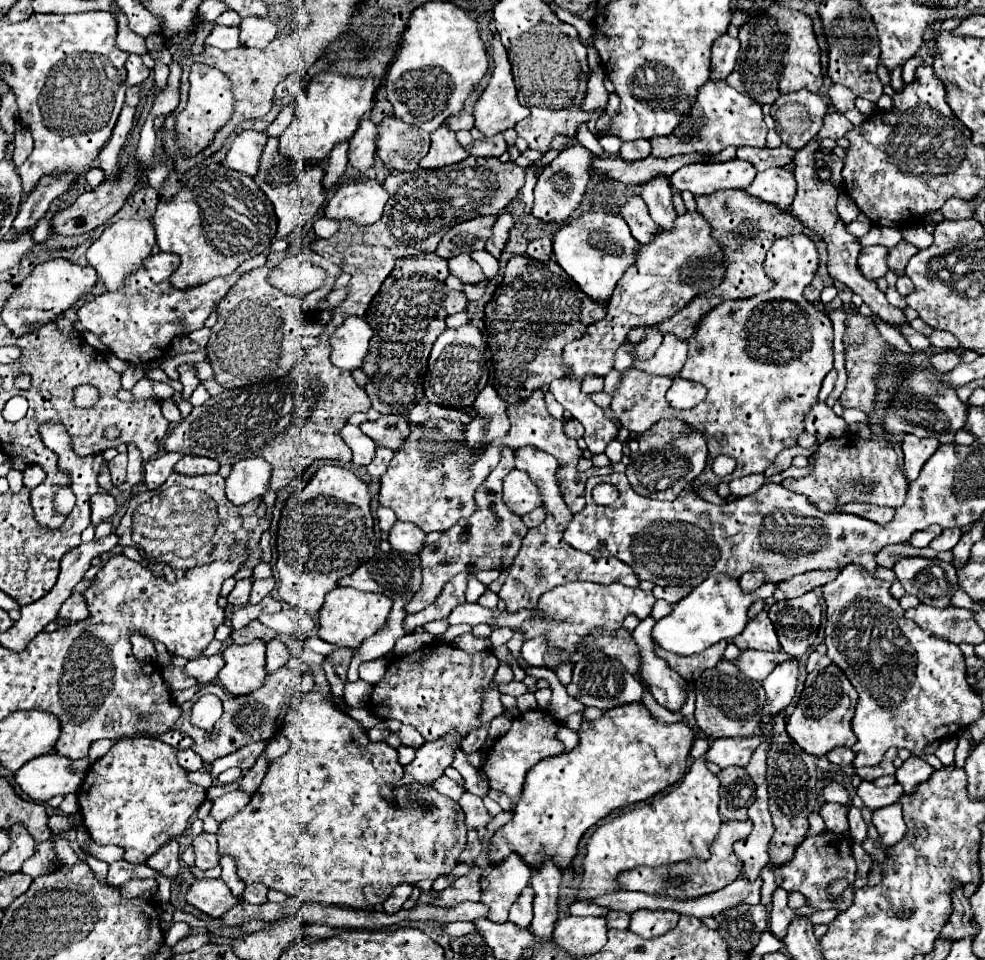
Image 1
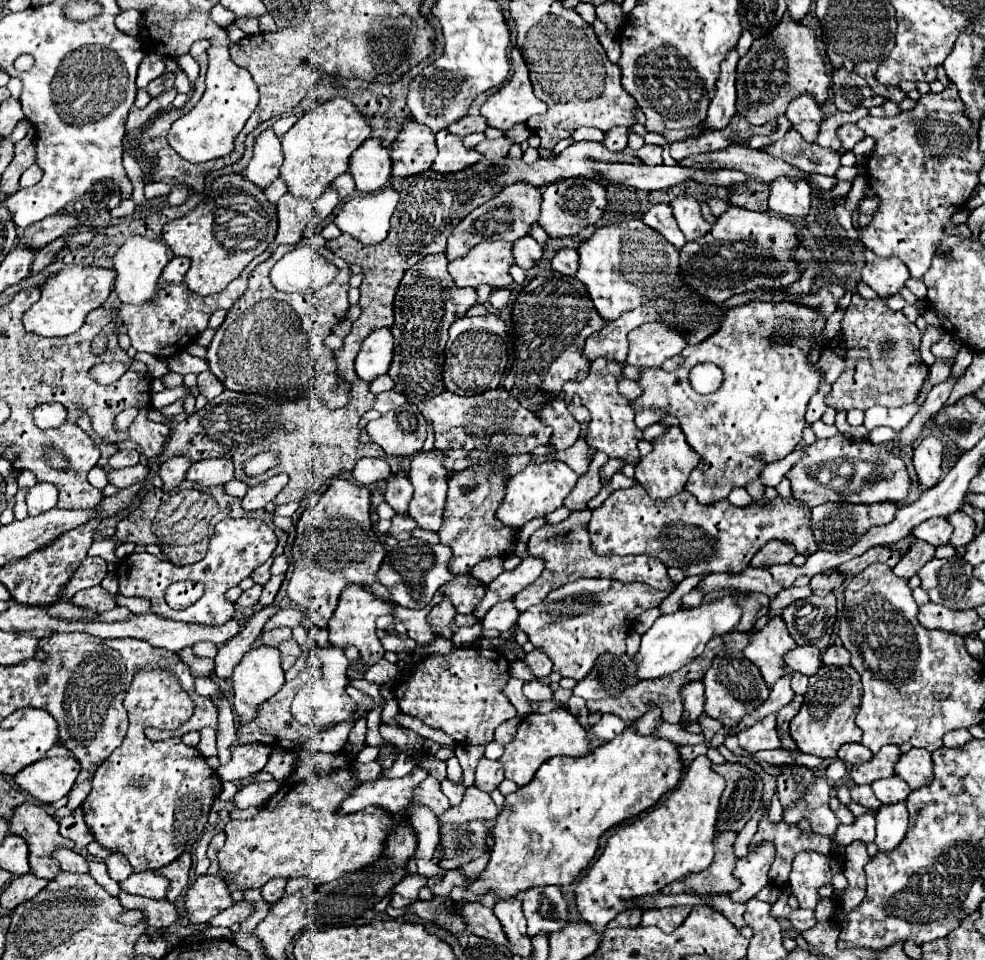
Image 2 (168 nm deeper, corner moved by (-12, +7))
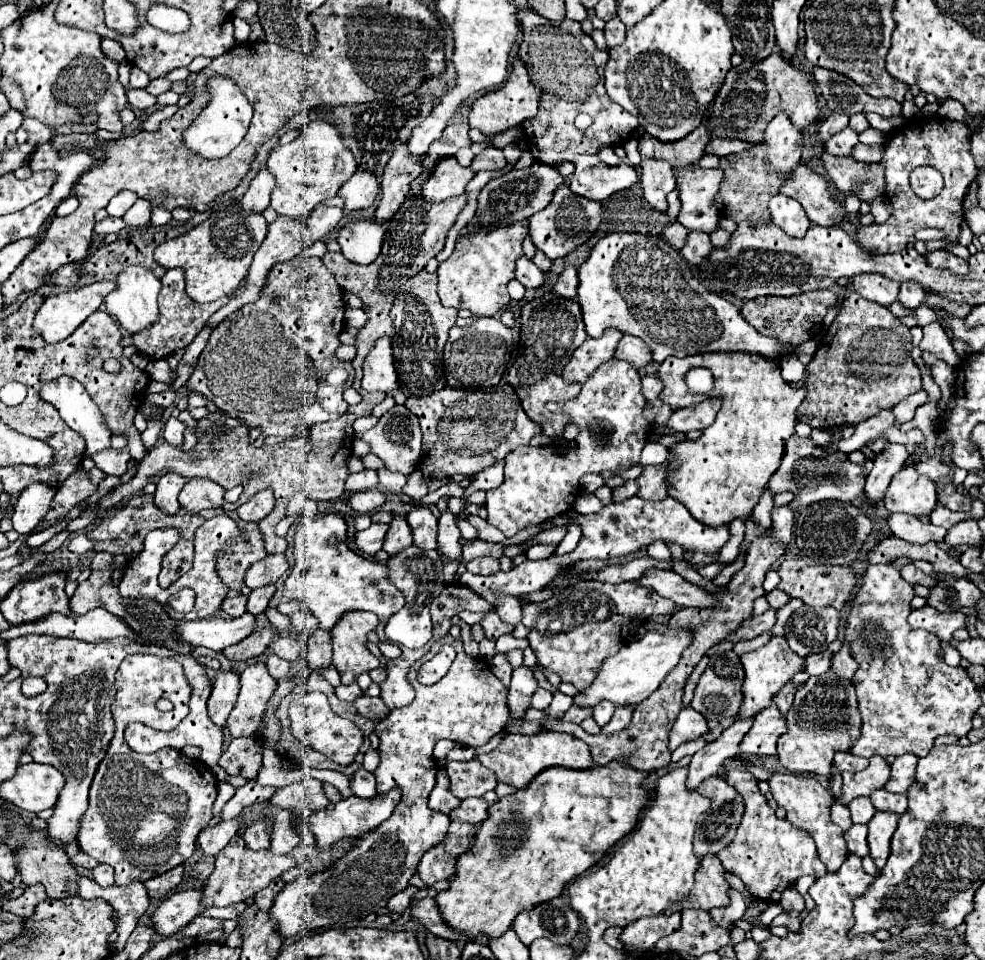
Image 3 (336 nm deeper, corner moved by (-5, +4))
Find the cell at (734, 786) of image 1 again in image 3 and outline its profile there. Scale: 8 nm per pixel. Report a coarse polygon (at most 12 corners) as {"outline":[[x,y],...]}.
{"outline":[[719,775],[697,791],[711,801],[695,829],[697,859],[733,841],[745,807]]}

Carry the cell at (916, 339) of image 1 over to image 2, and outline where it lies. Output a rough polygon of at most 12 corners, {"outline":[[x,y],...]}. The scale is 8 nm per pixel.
{"outline":[[854,292],[836,410],[900,408],[928,376],[922,332]]}

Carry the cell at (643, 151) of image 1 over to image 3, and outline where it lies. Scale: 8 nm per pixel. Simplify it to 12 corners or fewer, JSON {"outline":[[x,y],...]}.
{"outline":[[667,161],[641,163],[641,189],[651,207],[667,213],[675,175]]}

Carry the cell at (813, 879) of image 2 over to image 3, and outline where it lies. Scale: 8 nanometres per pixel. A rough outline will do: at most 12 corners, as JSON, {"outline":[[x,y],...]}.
{"outline":[[795,887],[781,895],[781,907],[785,911],[803,911],[803,897]]}

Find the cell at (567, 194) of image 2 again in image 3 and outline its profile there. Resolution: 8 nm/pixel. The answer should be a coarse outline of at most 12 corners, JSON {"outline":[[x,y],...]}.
{"outline":[[561,185],[529,221],[551,261],[587,243],[601,205]]}

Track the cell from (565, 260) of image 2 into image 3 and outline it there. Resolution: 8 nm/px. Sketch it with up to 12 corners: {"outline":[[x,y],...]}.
{"outline":[[565,267],[555,293],[565,299],[577,295],[577,269]]}

